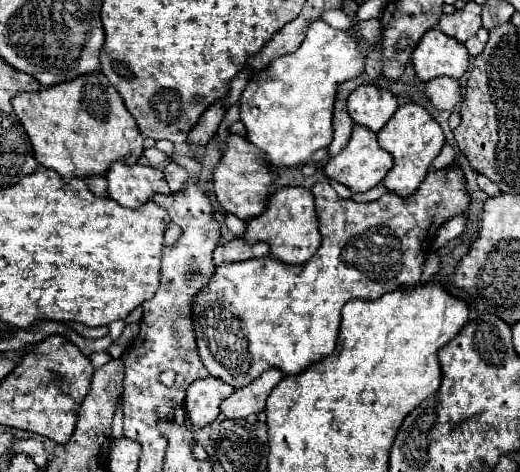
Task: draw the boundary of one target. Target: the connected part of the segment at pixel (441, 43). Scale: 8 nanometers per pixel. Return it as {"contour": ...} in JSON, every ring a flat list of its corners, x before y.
{"contour":[[435,27,423,35,411,61,423,81,439,75,461,79,469,67,469,53,461,41,441,33,441,29]]}

